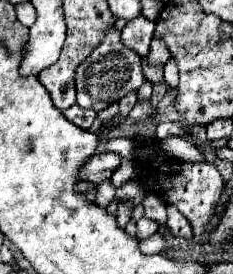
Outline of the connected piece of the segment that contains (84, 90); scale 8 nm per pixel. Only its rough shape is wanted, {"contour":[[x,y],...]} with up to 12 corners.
{"contour":[[111,26],[77,66],[81,108],[101,112],[145,82]]}

